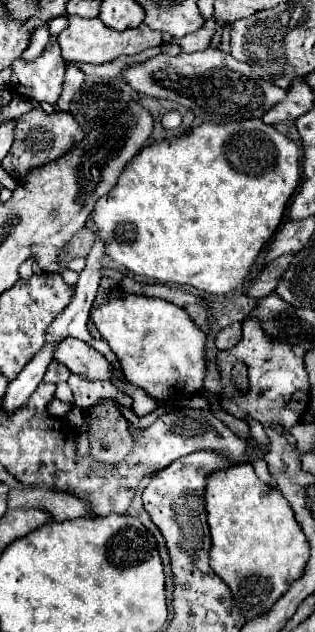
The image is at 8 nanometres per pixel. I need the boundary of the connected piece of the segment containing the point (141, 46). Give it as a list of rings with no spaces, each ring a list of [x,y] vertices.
[[[68,16],[68,28],[60,32],[58,36],[58,44],[62,48],[62,58],[66,62],[76,60],[76,62],[90,62],[90,64],[104,64],[104,62],[112,62],[118,56],[132,56],[138,54],[146,48],[154,48],[162,44],[162,34],[150,30],[146,24],[140,24],[138,28],[132,30],[112,30],[108,26],[102,24],[100,18],[80,18],[80,16]]]

